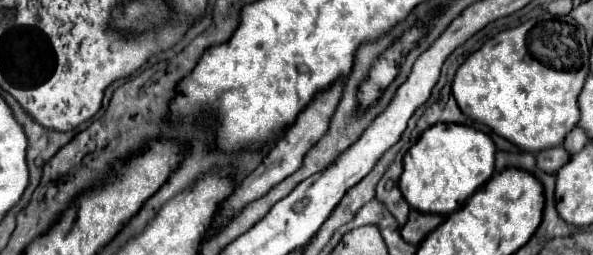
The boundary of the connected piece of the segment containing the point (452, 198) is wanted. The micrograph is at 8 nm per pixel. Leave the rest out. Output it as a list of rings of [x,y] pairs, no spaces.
[[[438,123],[426,129],[414,147],[404,155],[404,173],[400,177],[400,191],[412,209],[422,213],[448,215],[464,207],[470,195],[486,183],[494,173],[496,147],[492,139],[466,125]]]

